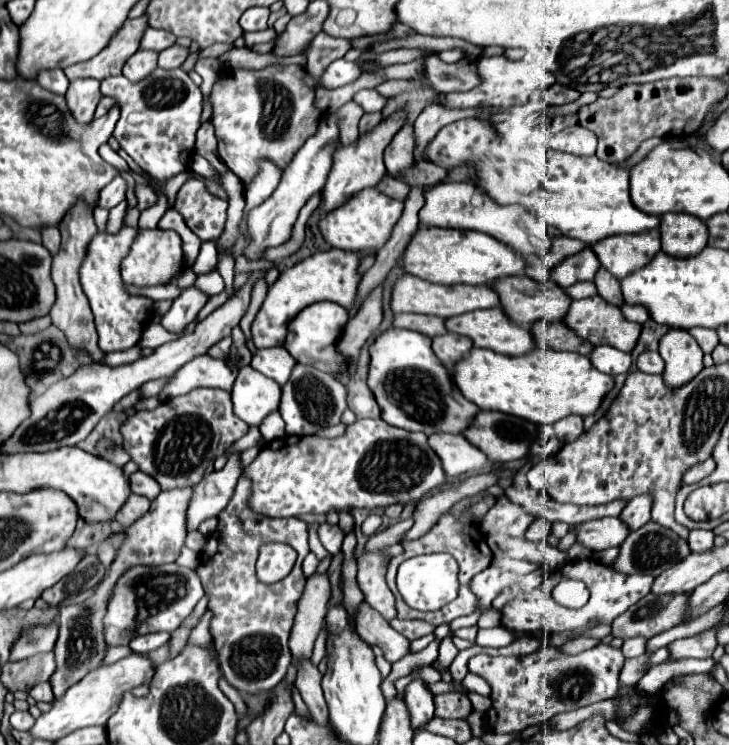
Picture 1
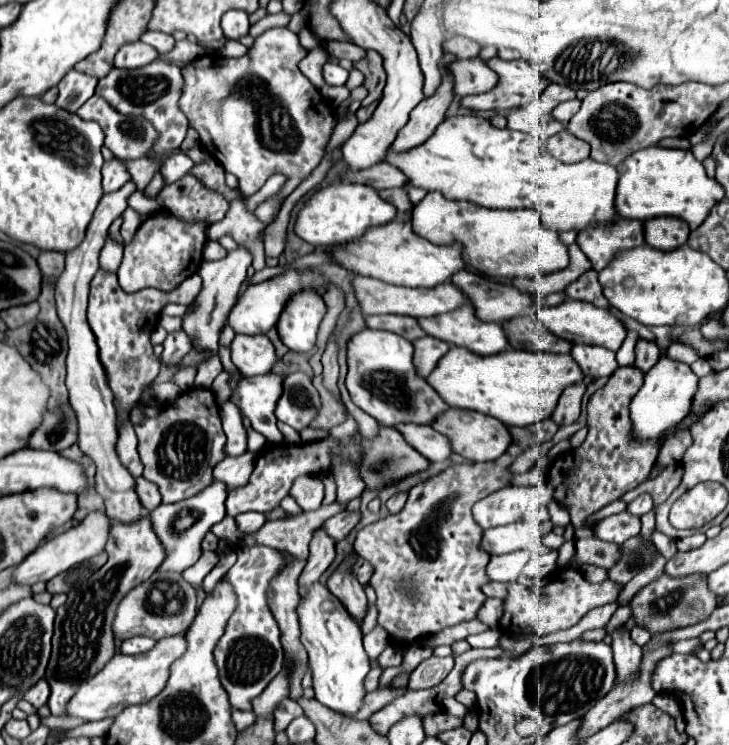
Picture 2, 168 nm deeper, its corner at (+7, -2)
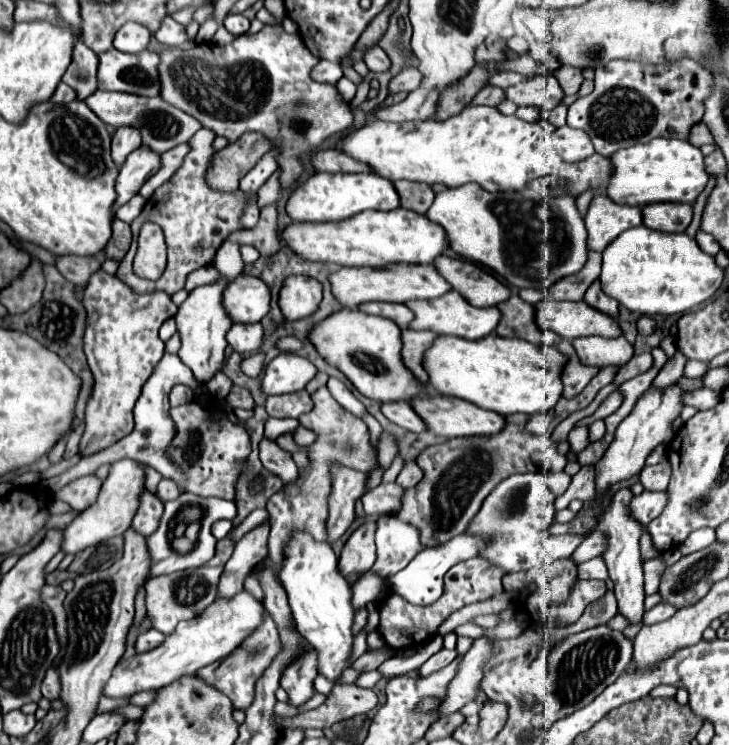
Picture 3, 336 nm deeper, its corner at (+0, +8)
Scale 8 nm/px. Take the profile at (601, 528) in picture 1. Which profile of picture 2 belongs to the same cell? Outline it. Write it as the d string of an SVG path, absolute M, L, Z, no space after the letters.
M630 512L612 514L596 524L596 536L600 540L624 544L624 540L640 534L640 516L634 516Z

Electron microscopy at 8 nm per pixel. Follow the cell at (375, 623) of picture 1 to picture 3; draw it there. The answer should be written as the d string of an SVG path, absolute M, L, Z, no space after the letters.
M367 520L345 542L343 552L339 556L339 572L345 578L349 578L351 574L363 574L363 572L371 570L371 566L375 562L373 534L375 534L375 522Z

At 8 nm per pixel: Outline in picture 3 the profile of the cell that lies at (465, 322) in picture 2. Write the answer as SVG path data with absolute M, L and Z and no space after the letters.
M449 290L449 294L443 294L435 300L413 300L407 302L411 310L415 312L415 320L411 322L413 330L431 330L435 334L447 334L447 336L459 336L465 340L479 340L487 334L493 334L499 324L499 308L475 308L471 306L459 292Z

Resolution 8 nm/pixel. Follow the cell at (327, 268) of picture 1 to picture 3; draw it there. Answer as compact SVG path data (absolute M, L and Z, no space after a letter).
M241 274L241 278L235 278L223 292L223 306L233 322L257 324L267 316L269 304L271 290L255 276Z

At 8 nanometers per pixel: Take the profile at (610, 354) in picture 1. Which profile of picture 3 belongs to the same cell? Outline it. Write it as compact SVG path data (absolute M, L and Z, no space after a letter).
M587 336L573 340L575 352L579 360L587 366L623 366L633 356L633 346L623 338L601 338L601 336Z

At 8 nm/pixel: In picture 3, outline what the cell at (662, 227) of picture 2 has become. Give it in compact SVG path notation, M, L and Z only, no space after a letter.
M659 202L643 208L643 224L659 232L685 232L691 224L693 208L681 202Z

